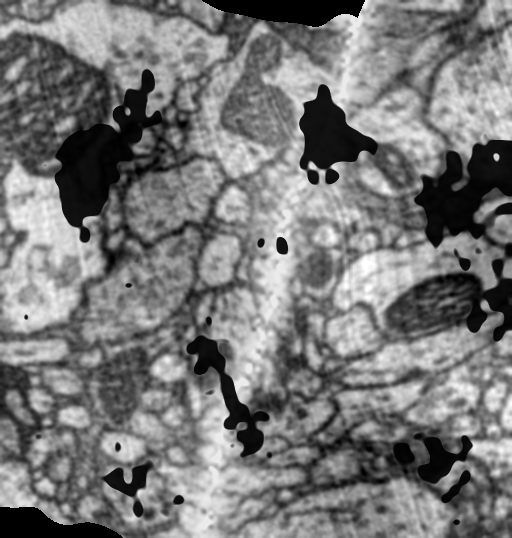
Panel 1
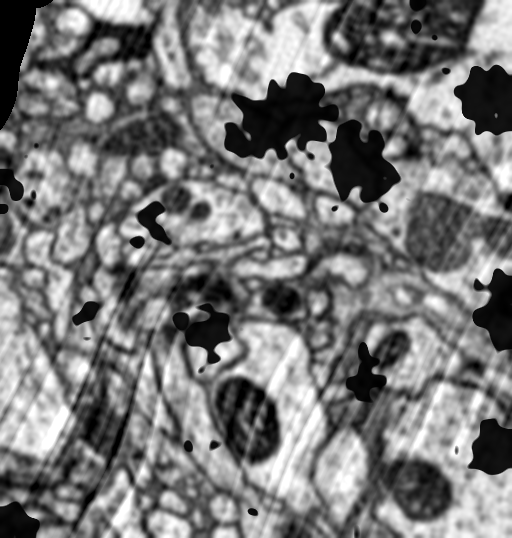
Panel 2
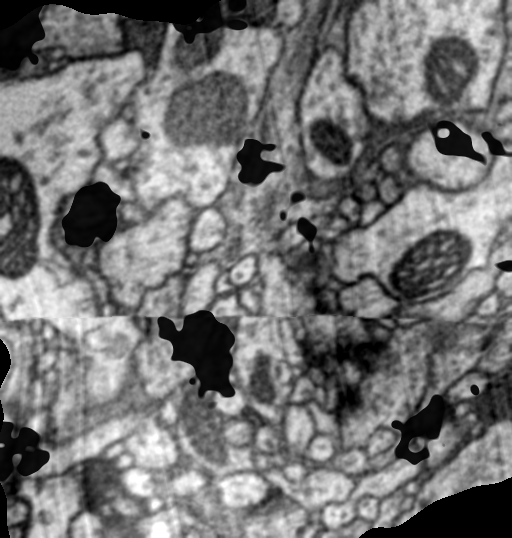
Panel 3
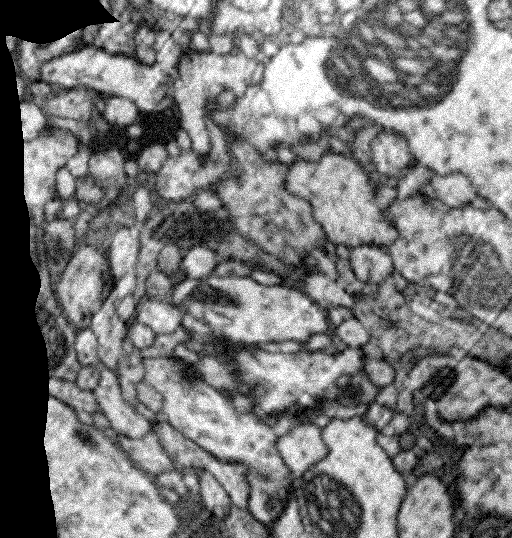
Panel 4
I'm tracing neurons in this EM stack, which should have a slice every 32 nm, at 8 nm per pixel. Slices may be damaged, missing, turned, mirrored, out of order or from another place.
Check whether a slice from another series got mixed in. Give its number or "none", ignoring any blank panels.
none

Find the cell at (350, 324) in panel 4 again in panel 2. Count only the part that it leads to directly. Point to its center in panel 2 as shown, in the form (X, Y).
(287, 239)

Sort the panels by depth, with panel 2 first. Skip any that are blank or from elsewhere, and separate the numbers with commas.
2, 1, 3, 4

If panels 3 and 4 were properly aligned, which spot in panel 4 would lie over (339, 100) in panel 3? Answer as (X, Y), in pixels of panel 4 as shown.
(471, 397)

